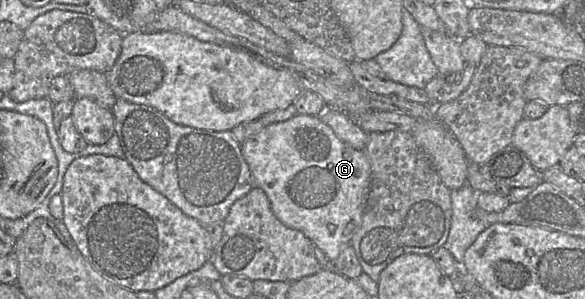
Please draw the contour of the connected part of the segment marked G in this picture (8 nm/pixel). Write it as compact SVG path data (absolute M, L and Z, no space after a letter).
M297 114L286 121L272 123L262 128L259 132L242 143L241 149L243 157L251 171L253 187L259 187L265 192L274 215L285 226L301 231L312 241L315 247L319 248L326 255L331 264L333 264L338 258L342 248L350 244L352 237L361 227L371 180L371 166L365 152L363 150L357 150L339 139L333 129L323 123L319 116L301 114Z

